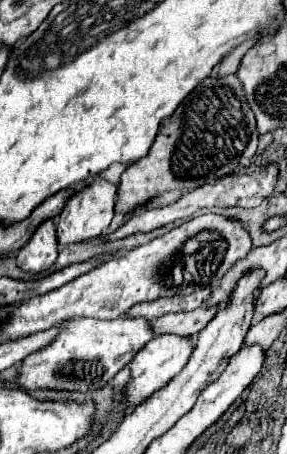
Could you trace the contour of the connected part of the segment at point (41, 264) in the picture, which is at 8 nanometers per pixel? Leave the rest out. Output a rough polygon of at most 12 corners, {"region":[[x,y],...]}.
{"region":[[53,220],[37,228],[19,250],[23,272],[43,272],[57,260]]}

